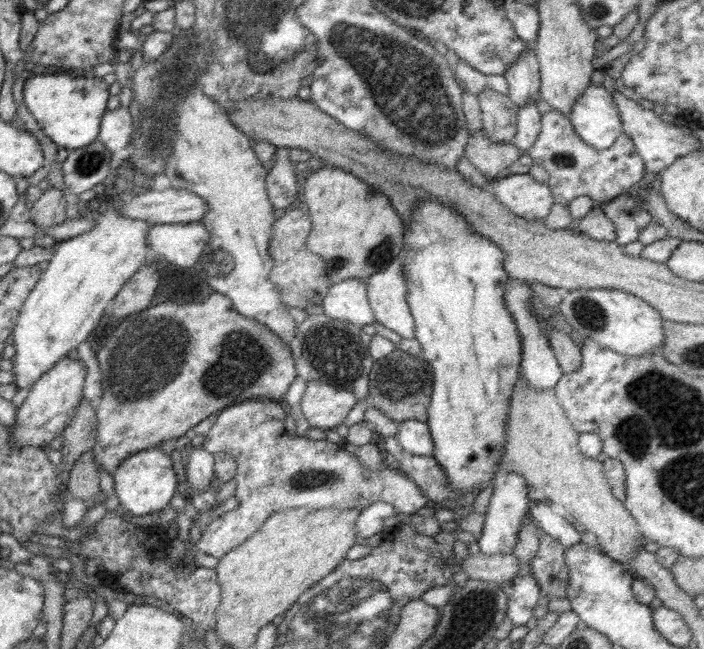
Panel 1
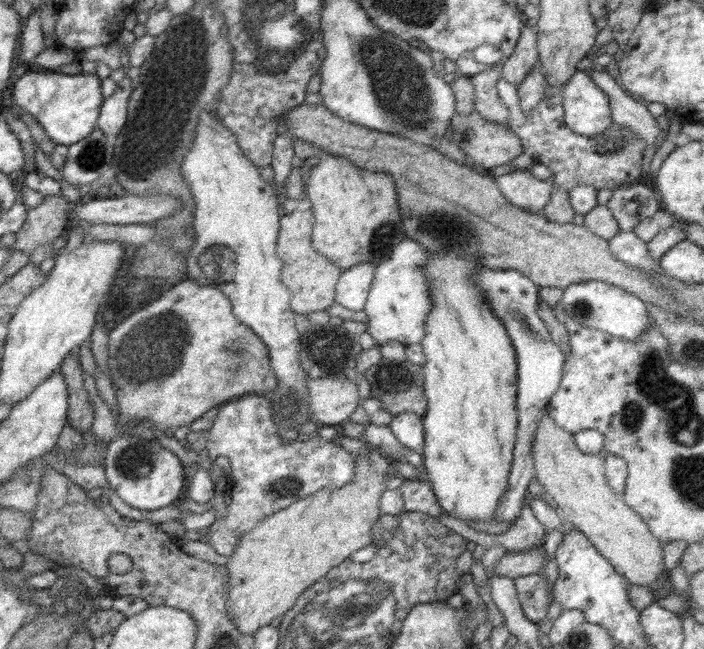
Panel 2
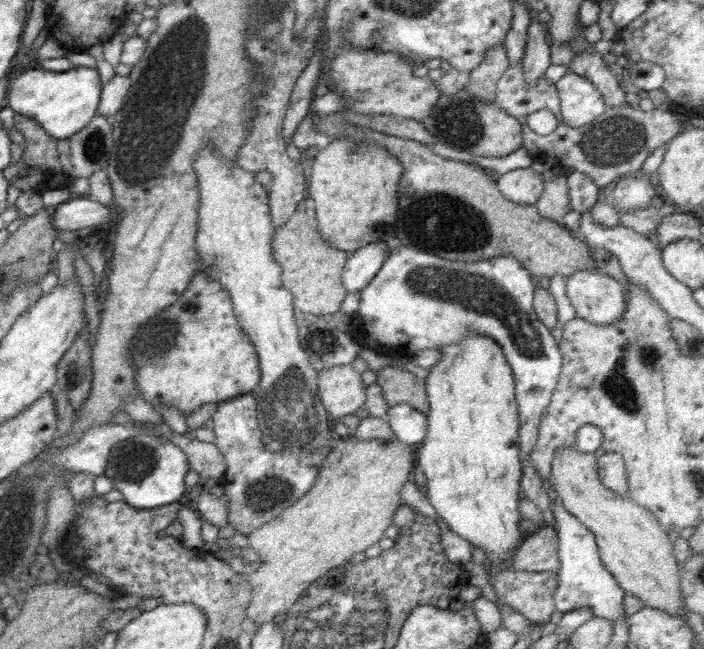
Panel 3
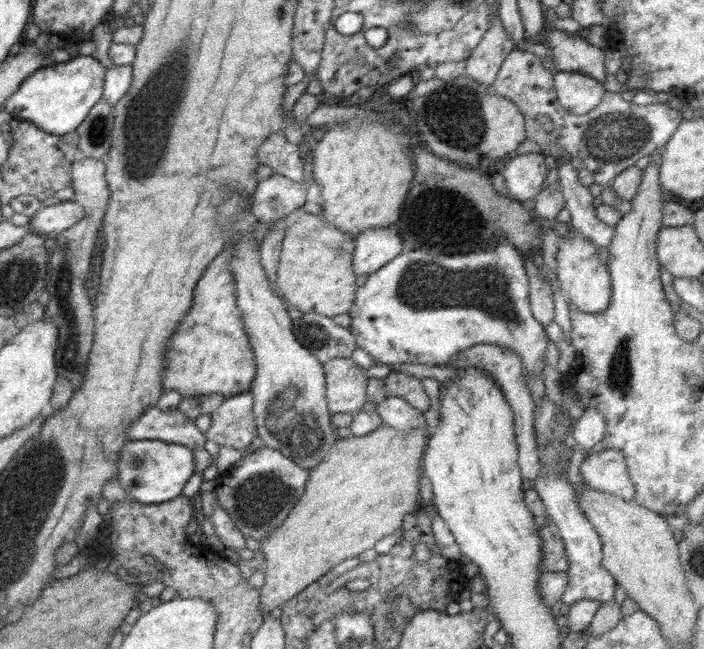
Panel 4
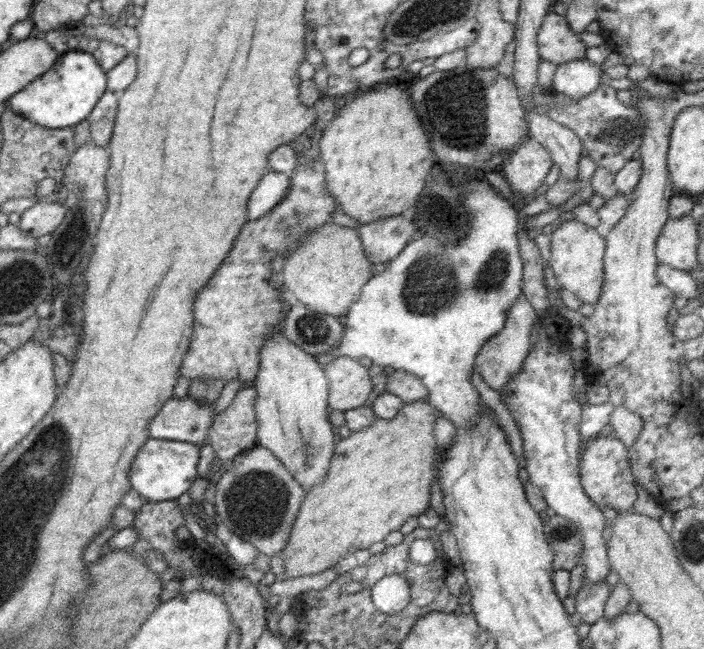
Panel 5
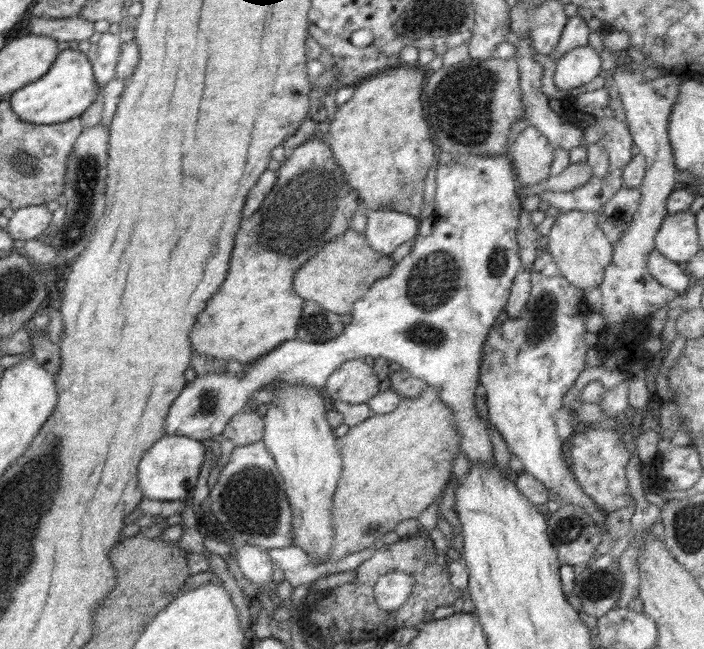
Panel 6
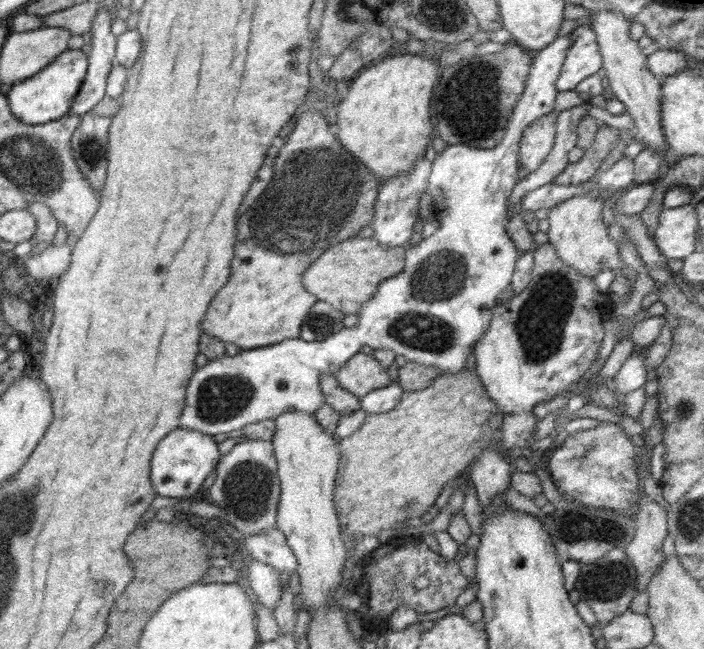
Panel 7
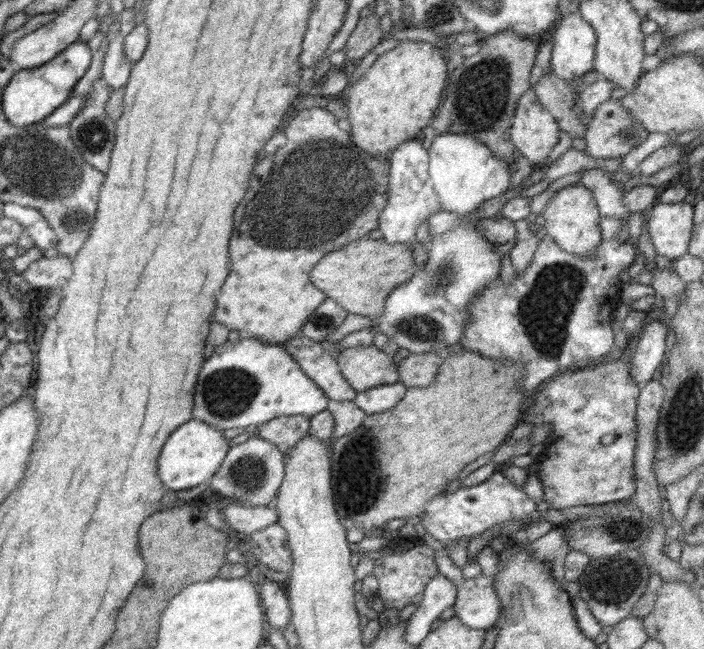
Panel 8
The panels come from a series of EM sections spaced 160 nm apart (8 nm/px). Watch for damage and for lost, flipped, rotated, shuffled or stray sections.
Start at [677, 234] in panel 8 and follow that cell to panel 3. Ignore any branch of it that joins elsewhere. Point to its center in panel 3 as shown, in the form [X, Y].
[688, 261]

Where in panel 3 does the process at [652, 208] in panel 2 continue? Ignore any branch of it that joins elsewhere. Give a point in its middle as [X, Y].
[633, 192]

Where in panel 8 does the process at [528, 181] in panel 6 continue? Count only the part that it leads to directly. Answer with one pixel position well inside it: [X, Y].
[534, 131]

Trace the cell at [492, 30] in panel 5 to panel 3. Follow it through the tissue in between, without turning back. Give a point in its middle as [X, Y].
[482, 81]

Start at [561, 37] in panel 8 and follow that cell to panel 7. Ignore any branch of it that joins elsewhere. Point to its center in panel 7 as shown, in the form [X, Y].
[583, 59]

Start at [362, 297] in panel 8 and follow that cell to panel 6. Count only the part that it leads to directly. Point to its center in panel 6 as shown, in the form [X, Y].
[339, 275]

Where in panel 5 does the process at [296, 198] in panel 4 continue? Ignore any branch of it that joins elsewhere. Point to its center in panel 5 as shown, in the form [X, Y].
[269, 189]

